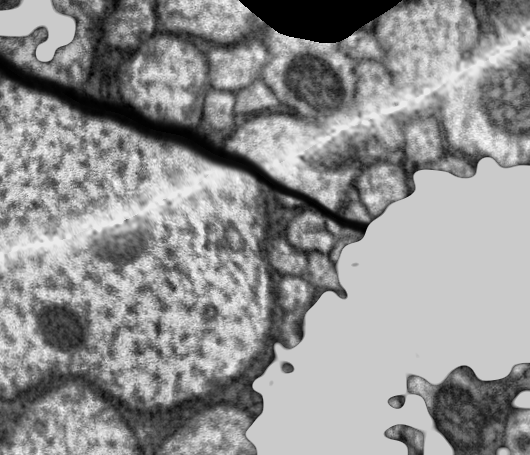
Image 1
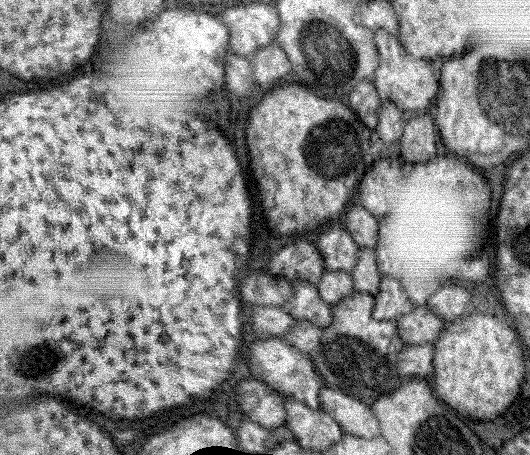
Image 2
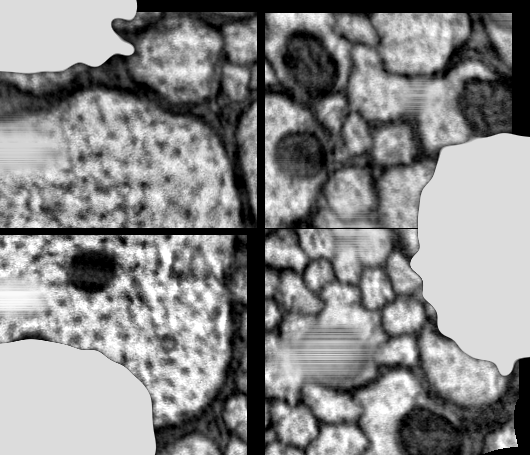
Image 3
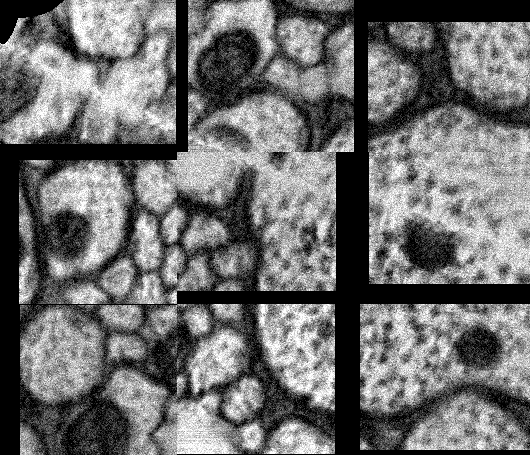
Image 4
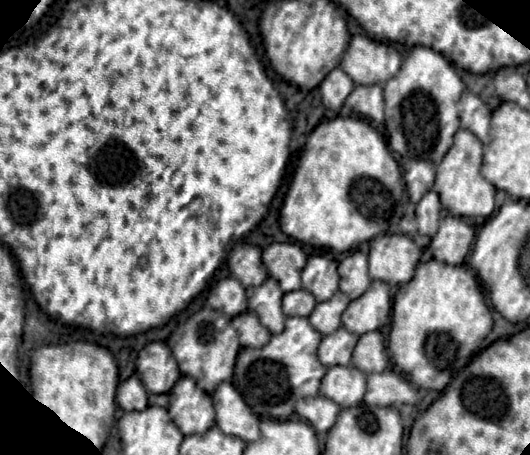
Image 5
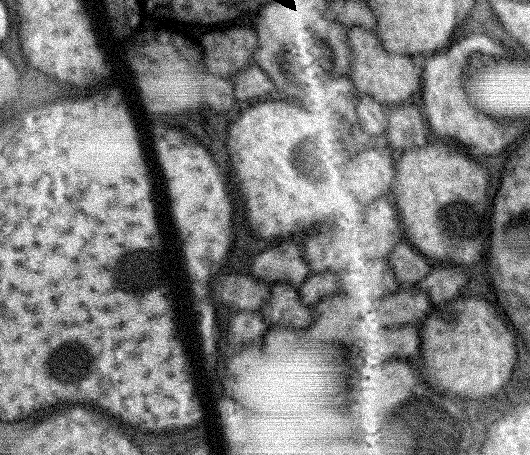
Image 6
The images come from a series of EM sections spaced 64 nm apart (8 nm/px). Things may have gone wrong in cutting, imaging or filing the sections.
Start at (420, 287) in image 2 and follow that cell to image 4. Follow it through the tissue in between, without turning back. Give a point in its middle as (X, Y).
(118, 277)

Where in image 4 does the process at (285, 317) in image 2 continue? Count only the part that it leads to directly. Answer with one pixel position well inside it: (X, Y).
(226, 308)

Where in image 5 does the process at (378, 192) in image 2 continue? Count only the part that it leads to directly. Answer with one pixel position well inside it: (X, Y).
(393, 259)

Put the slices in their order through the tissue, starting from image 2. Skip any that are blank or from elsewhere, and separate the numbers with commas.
2, 4, 6, 3, 1, 5

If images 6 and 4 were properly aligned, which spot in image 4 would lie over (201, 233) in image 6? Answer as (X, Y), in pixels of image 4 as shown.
(273, 196)

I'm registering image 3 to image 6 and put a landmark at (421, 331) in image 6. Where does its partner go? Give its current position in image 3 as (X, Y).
(418, 343)

